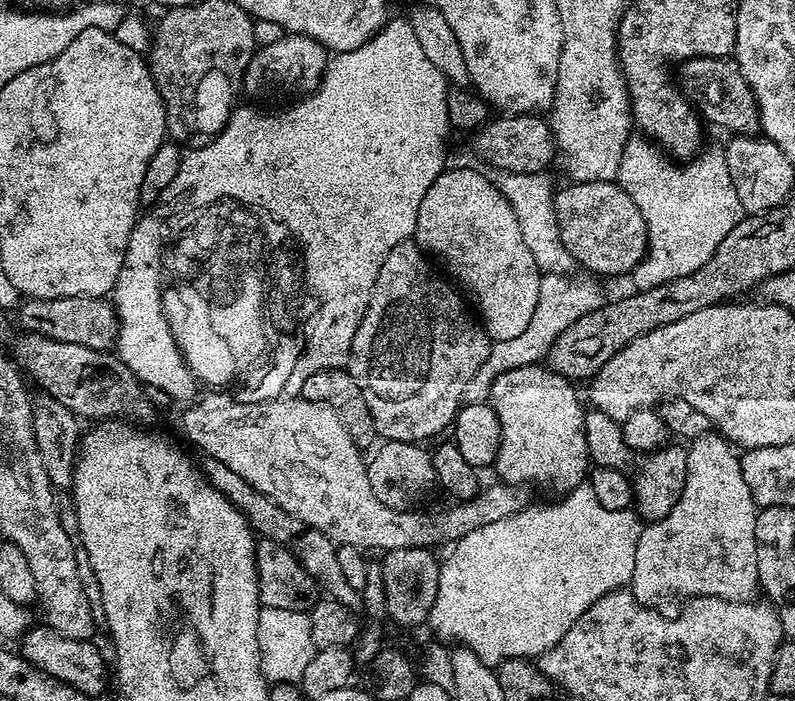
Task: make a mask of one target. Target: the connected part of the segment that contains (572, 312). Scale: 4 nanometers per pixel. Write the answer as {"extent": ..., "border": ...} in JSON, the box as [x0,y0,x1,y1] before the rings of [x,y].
{"extent":[467,274,606,402],"border":[[[544,274],[540,277],[540,293],[538,304],[530,324],[518,334],[518,338],[509,340],[497,340],[491,345],[488,356],[480,364],[480,368],[473,374],[472,380],[467,386],[467,399],[472,402],[480,402],[489,395],[490,385],[505,372],[513,372],[515,368],[530,368],[537,362],[547,357],[556,336],[562,334],[572,322],[578,321],[584,314],[602,307],[606,301],[606,295],[595,279],[571,280],[571,275]]]}

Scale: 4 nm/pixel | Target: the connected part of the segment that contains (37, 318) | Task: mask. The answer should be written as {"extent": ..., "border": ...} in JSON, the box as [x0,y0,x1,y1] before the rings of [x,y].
{"extent":[20,296,118,353],"border":[[[64,296],[60,300],[53,298],[32,298],[36,300],[21,303],[20,324],[25,333],[36,333],[50,340],[64,343],[78,343],[96,352],[107,353],[118,336],[116,312],[113,305],[104,298],[94,296]]]}

